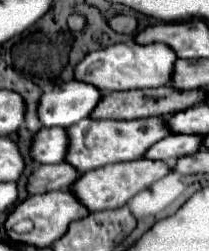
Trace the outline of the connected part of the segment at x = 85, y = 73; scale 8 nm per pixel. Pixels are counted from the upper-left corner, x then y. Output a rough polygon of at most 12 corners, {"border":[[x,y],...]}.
{"border":[[164,44],[88,52],[74,80],[102,94],[170,84],[176,54]]}

